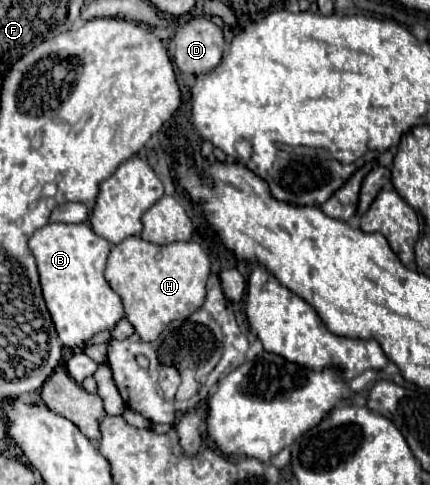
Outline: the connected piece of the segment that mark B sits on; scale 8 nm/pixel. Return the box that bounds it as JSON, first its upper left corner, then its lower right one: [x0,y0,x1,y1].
[28,223,124,347]

